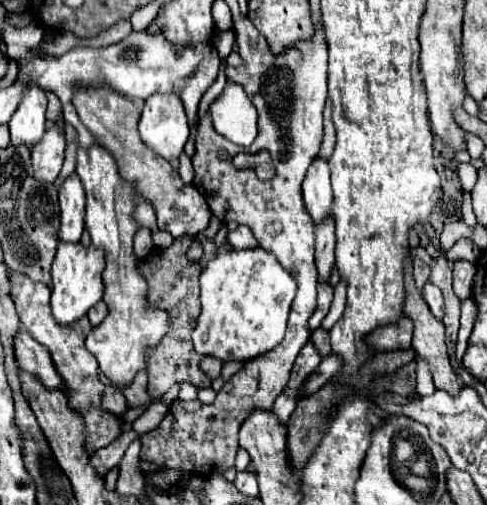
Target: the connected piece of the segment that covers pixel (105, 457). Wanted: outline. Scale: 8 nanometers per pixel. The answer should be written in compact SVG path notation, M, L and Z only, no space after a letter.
M127 430L127 432L123 432L117 440L113 440L109 446L99 448L99 450L91 456L93 468L95 468L101 476L105 476L111 468L115 468L115 466L121 462L125 450L129 448L129 444L131 444L137 436L139 436L139 434L137 434L135 430Z

